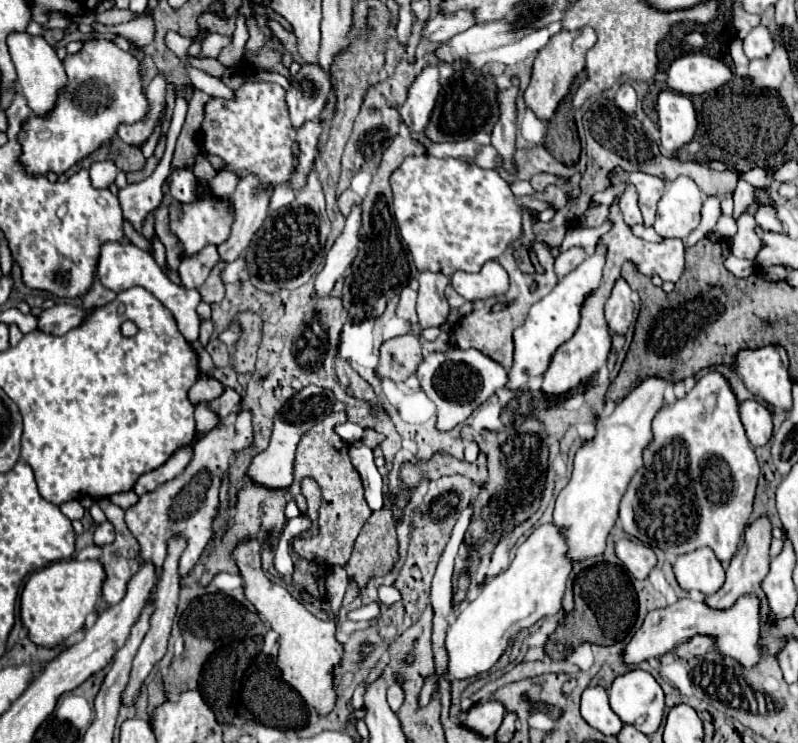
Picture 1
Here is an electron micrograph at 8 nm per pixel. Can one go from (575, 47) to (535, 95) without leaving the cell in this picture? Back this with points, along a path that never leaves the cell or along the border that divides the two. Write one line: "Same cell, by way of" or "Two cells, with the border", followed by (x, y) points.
Same cell, by way of (576, 48)

